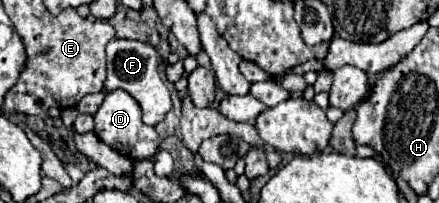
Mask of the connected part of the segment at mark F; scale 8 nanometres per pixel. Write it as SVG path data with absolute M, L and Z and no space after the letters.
M113 39L107 47L107 81L105 89L125 89L141 107L143 123L155 127L161 123L171 109L171 91L159 77L159 53L149 43L129 41L129 39Z

